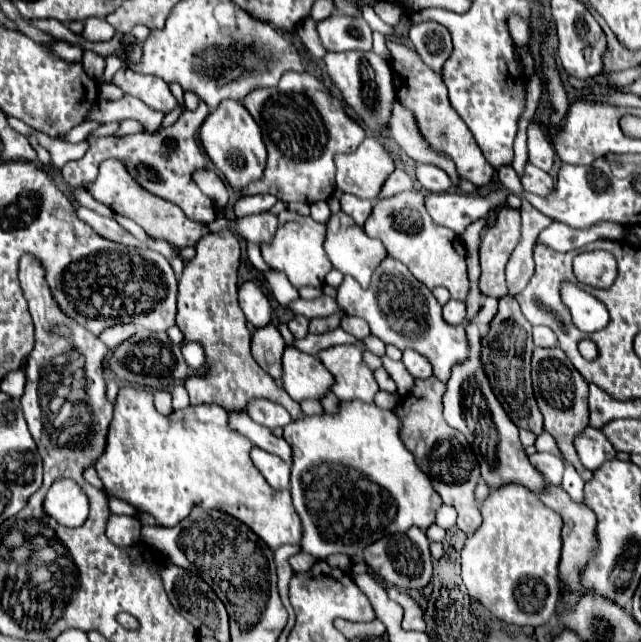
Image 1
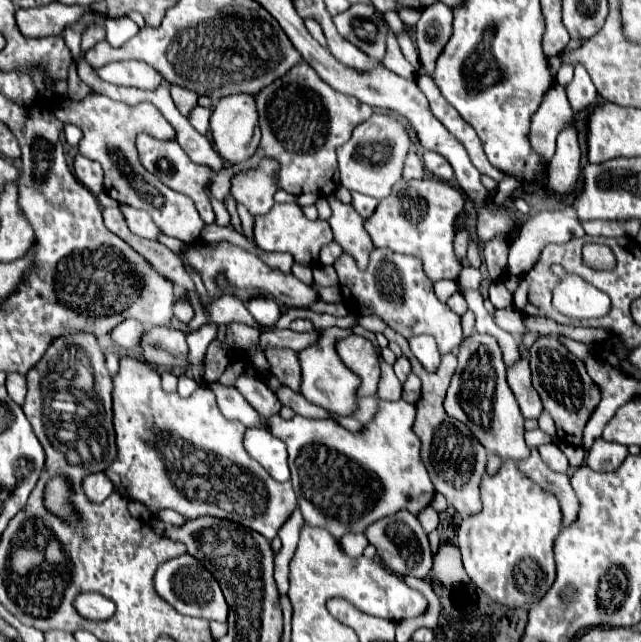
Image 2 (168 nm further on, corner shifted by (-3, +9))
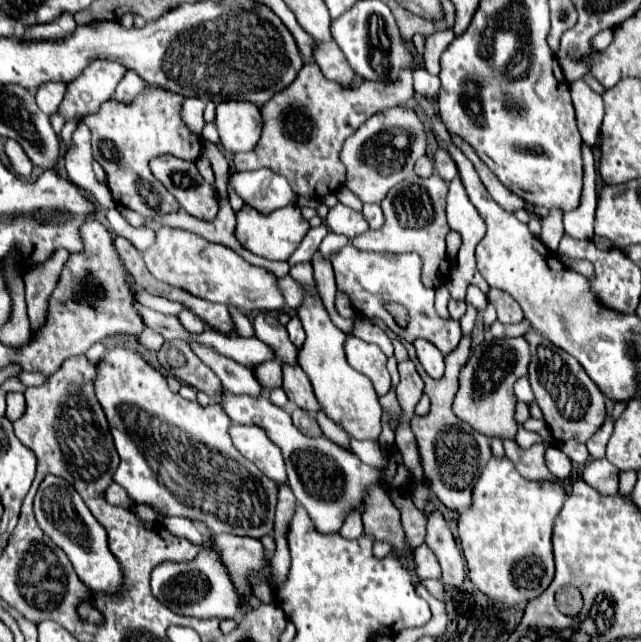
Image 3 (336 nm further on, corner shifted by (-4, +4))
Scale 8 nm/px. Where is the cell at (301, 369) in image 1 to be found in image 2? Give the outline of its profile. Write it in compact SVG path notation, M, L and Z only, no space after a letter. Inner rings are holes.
M329 327L321 329L325 337L317 345L309 345L309 349L299 351L299 361L303 369L303 383L301 383L301 395L305 395L311 403L321 405L323 409L337 413L337 415L353 415L357 411L357 389L361 385L361 379L341 361L337 353L337 341L351 335L351 329L339 329Z

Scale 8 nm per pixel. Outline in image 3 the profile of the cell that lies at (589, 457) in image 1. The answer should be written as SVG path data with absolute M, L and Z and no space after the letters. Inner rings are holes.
M606 458L590 460L582 472L582 478L590 482L602 494L616 494L618 492L618 474L620 470L610 464Z

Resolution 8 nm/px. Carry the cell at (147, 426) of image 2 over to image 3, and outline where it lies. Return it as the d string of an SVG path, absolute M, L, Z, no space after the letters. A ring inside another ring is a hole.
M114 348L114 350L108 350L104 360L98 364L98 378L96 378L96 396L106 412L106 418L108 418L108 424L110 424L110 432L114 436L114 444L116 444L116 450L120 454L120 466L114 474L114 482L120 484L128 496L136 502L136 504L148 504L156 510L158 514L158 520L164 520L168 516L182 516L182 518L188 518L192 522L202 522L208 526L208 530L212 534L220 534L220 532L230 532L230 534L238 534L238 536L250 536L250 538L262 538L266 534L272 534L274 532L274 512L276 512L276 502L278 502L278 484L274 480L270 480L268 476L264 476L250 460L246 460L232 444L232 438L230 438L230 418L228 414L224 414L222 406L218 402L210 402L208 406L200 406L198 402L190 402L190 400L184 400L180 394L174 394L170 392L168 384L166 384L166 378L154 370L148 362L142 360L142 356L138 356L136 352L132 350L126 350L126 348Z

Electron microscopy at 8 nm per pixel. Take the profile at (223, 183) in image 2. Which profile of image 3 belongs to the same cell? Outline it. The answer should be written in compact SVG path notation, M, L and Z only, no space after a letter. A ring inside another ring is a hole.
M314 62L304 64L298 78L260 108L264 118L260 142L252 152L234 154L236 170L272 168L288 178L288 184L298 196L322 200L326 194L336 192L346 178L344 164L338 156L344 140L354 134L372 114L410 102L414 92L412 70L404 68L394 82L364 80L362 86L350 90L338 88L340 86L330 82Z

